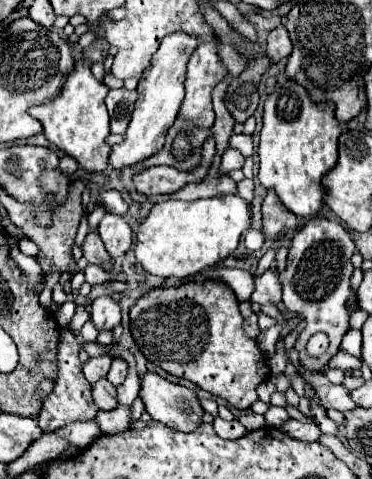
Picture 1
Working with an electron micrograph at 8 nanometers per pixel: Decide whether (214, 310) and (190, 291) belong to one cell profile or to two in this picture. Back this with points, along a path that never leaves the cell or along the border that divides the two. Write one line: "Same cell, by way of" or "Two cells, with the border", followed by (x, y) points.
Same cell, by way of (199, 293)

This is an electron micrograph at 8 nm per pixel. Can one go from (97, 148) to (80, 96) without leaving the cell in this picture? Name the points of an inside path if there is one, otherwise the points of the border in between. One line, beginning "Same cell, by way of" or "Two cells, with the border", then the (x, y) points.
Same cell, by way of (94, 122)

